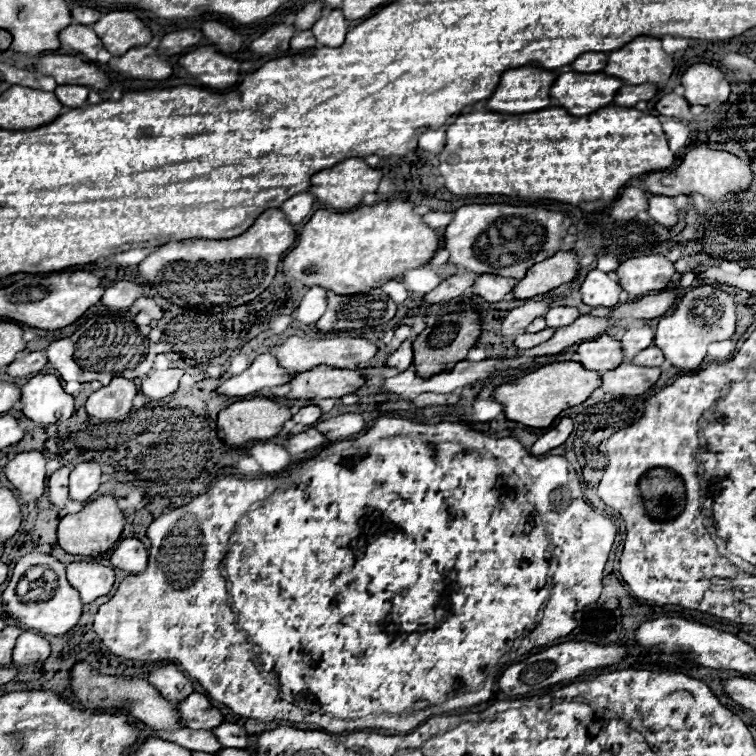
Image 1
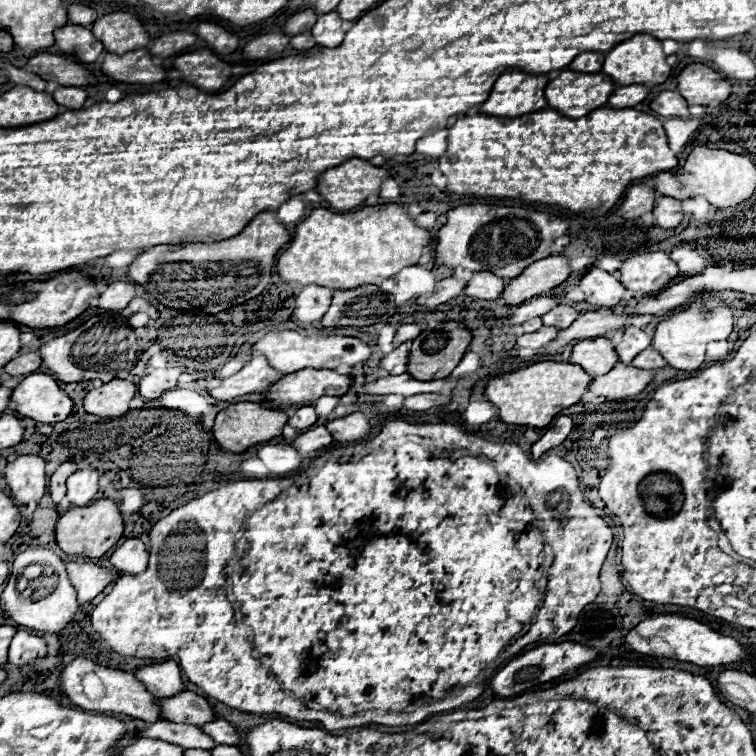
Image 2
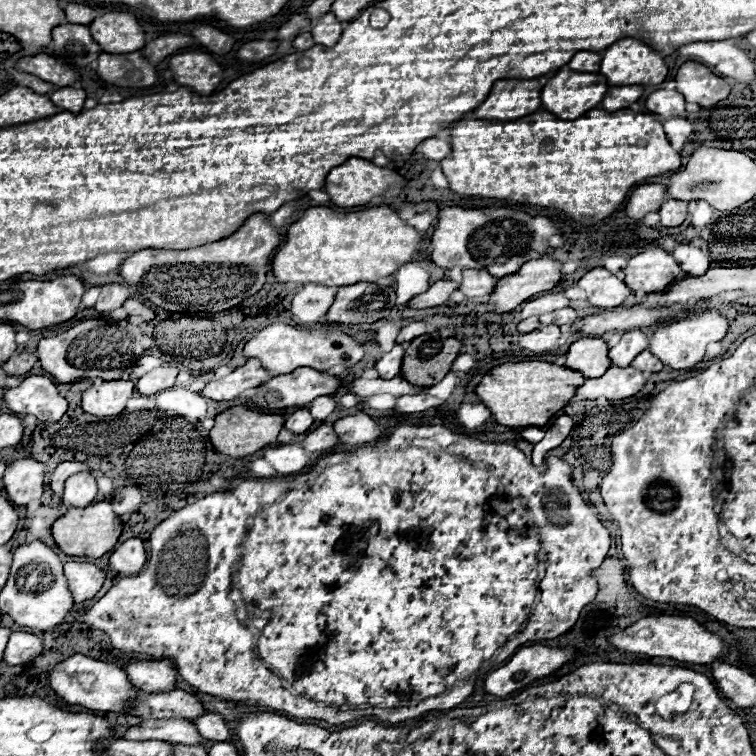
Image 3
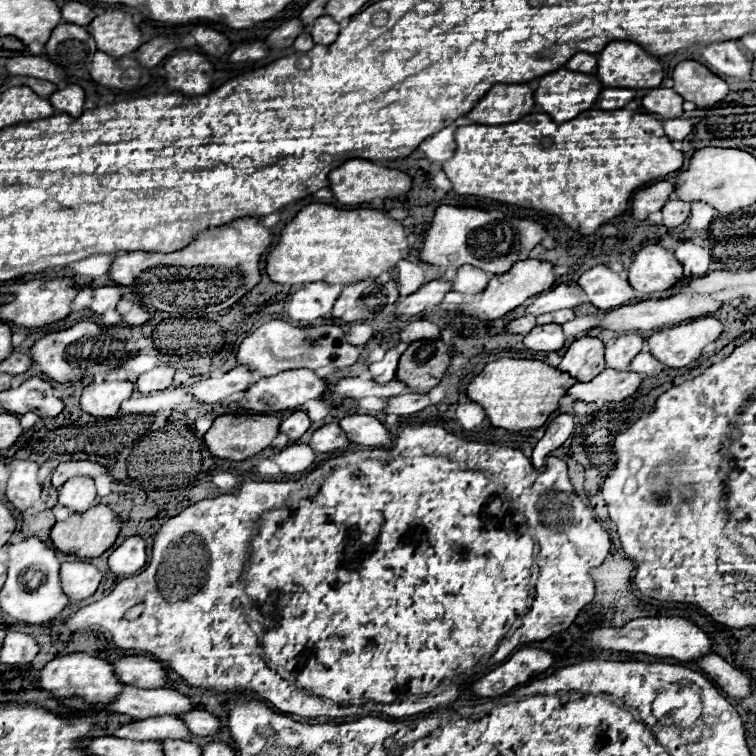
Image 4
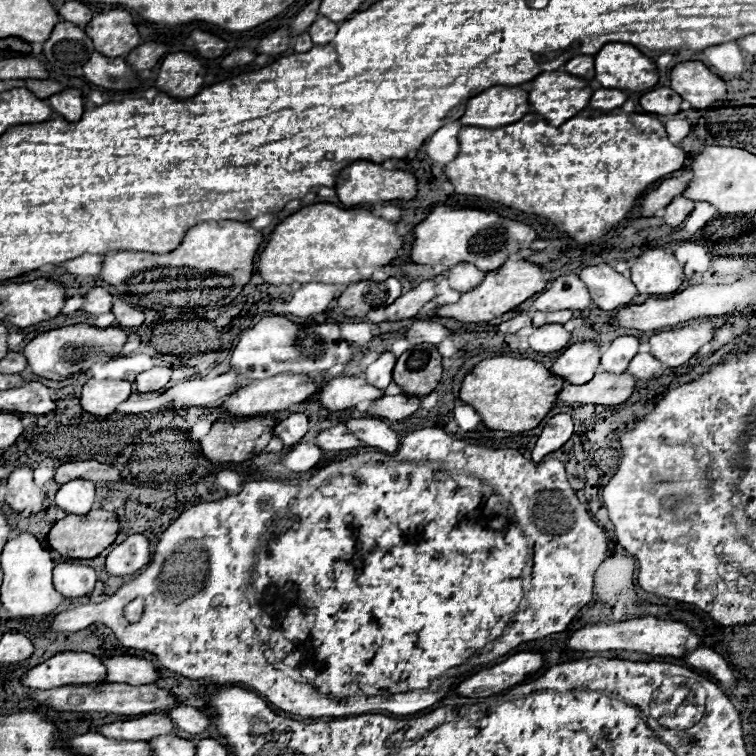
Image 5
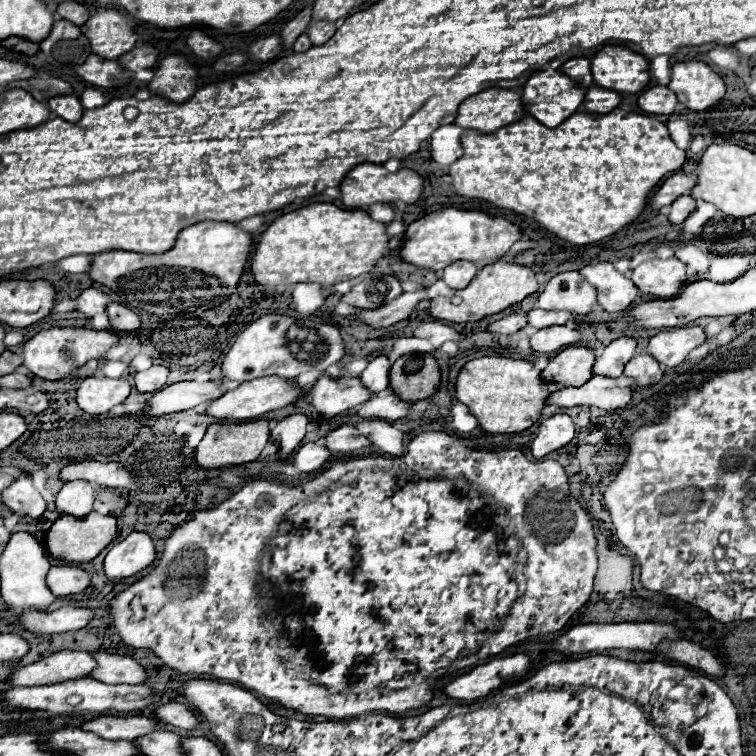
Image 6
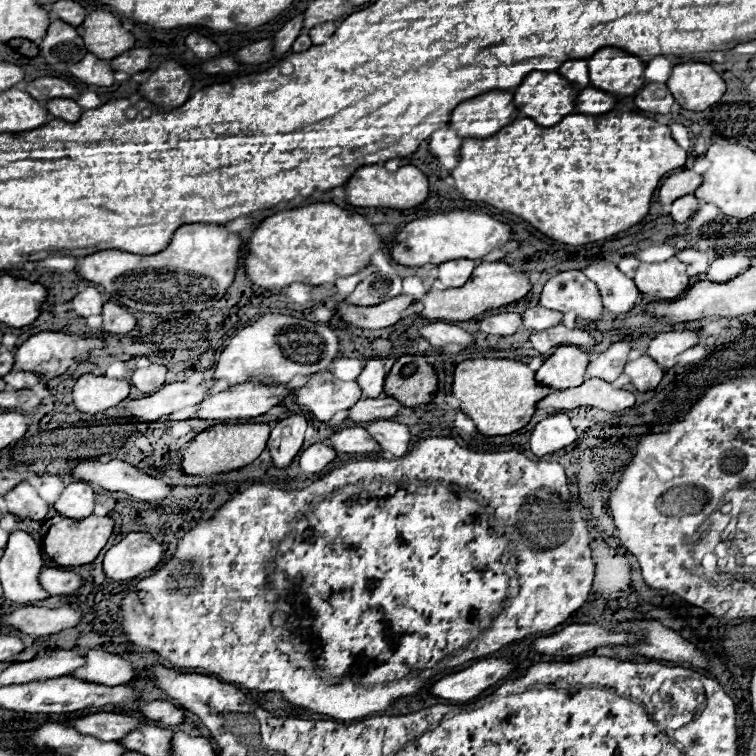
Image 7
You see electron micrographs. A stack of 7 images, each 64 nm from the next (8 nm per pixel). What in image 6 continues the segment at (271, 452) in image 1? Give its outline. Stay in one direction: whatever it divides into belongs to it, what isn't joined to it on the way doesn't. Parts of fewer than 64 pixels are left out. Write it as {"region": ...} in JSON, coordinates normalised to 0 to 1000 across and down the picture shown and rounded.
{"region":[[[410,585],[410,587],[402,587],[397,590],[386,603],[386,614],[397,622],[397,624],[418,624],[423,622],[437,606],[437,595],[431,595],[429,590],[418,587],[418,585]]]}

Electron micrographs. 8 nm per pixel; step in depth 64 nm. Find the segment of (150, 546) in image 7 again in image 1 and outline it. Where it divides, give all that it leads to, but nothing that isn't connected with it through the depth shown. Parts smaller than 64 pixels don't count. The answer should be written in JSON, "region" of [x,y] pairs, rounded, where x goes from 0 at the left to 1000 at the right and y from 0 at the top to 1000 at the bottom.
{"region":[[[167,712],[156,720],[156,725],[148,730],[146,743],[151,746],[151,751],[183,759],[188,754],[193,754],[196,746],[196,728],[190,725],[190,720],[180,712]]]}

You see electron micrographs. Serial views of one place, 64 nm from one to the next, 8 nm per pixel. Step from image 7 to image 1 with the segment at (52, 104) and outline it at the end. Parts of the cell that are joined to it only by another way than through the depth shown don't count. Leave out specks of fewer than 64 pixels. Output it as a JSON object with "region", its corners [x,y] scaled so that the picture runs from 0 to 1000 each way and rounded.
{"region":[[[77,114],[71,124],[79,132],[79,138],[90,143],[106,143],[116,130],[116,116],[114,114]]]}

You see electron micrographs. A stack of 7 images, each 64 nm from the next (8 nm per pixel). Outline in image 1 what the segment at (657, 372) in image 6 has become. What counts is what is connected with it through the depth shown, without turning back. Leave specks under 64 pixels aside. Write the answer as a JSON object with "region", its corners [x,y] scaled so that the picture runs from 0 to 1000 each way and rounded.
{"region":[[[857,458],[854,463],[844,466],[836,479],[841,484],[876,484],[878,481],[878,471],[876,471],[876,463],[870,463],[868,458]]]}

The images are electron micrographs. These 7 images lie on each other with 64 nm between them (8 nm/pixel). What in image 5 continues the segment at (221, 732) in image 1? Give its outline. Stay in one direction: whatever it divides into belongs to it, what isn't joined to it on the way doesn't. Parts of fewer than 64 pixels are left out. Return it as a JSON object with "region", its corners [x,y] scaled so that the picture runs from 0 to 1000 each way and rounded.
{"region":[[[238,931],[238,934],[233,934],[233,937],[225,937],[220,944],[225,947],[225,952],[228,952],[235,963],[241,963],[241,966],[246,966],[246,968],[251,968],[251,971],[270,968],[270,966],[278,960],[278,950],[275,950],[267,939],[254,937],[254,934]]]}

